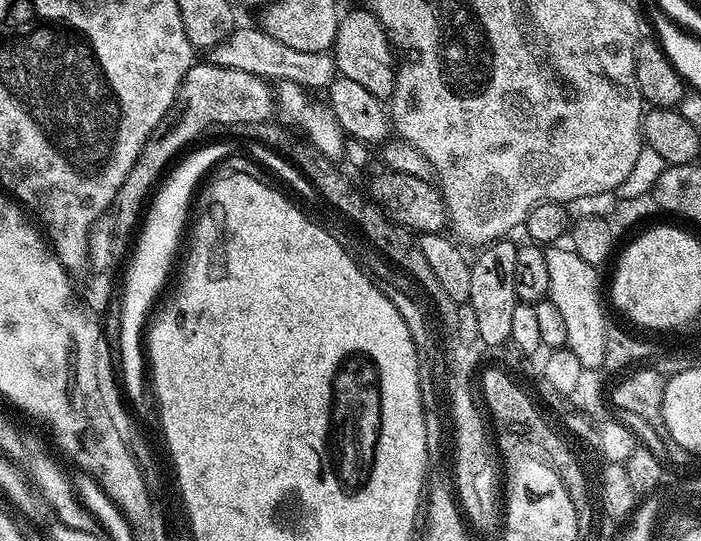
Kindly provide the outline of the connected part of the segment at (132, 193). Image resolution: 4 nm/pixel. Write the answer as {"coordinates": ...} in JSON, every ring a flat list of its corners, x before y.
{"coordinates":[[211,62,193,63,192,69,178,86,170,110,162,118,162,122,158,122,158,126,142,146,130,174,126,174,126,182,122,182,122,186,116,192,114,215,117,237,123,238,132,227,137,227,150,193,157,187,169,165,189,147,187,144,195,136,202,135,207,128,212,128,215,124,239,126,272,120,273,116,274,88,263,76,246,74,246,70,230,70,226,66,218,66]]}

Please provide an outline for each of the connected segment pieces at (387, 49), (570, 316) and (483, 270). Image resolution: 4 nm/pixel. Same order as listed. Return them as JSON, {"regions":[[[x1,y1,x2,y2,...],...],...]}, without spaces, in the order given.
{"regions":[[[345,11,341,15,338,34,330,51,336,60,336,70,339,75,350,78,350,82,358,82,358,86,370,90,374,98,385,102,391,101,392,91,396,85,398,56,393,49,389,32,384,29,375,12]],[[556,244,547,247,544,254,549,274,547,295,565,319,566,346,578,359,581,369,597,371,604,365,605,334,608,327,600,300,599,271,595,265,582,261,575,251,566,246]],[[501,238,485,243,484,248,477,254,476,260,471,261,472,269,470,270,470,298,468,304,472,309,471,319,476,322,474,330,482,336,484,348,500,348,503,344,507,345,511,338,510,326,513,323,513,311,518,303,514,290,514,264,517,245,511,244,511,239]]]}

